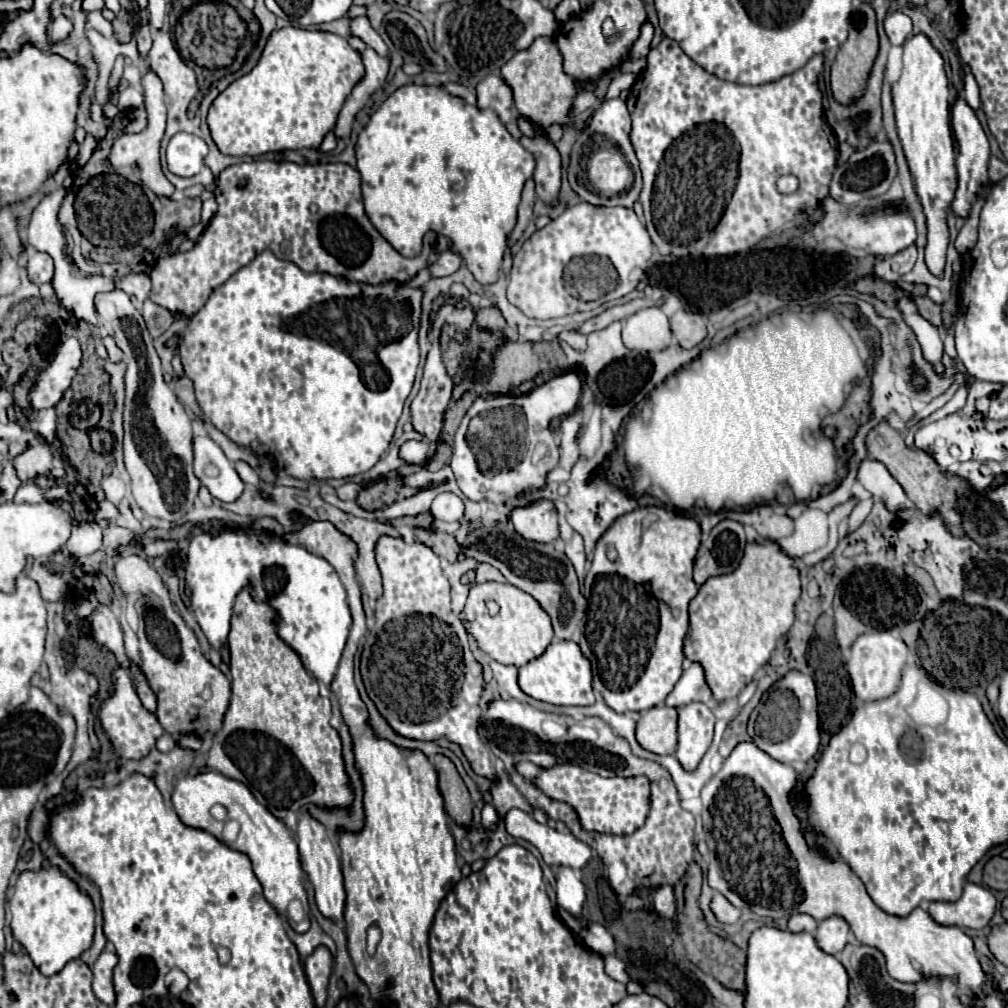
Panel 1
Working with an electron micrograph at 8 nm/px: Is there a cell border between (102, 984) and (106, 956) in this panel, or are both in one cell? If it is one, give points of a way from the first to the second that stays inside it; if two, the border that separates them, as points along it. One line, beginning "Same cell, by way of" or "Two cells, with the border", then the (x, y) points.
Same cell, by way of (96, 971)

